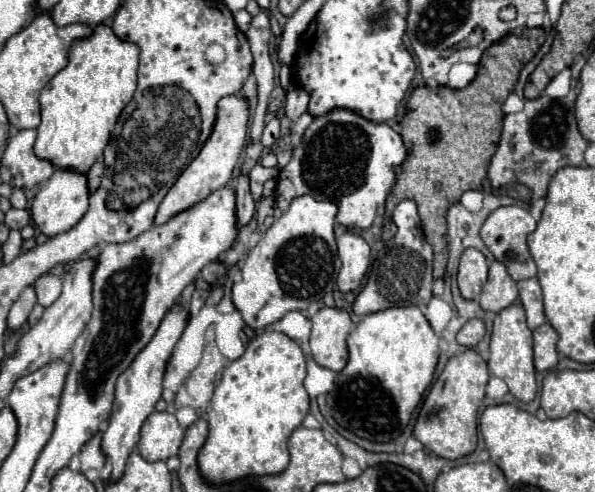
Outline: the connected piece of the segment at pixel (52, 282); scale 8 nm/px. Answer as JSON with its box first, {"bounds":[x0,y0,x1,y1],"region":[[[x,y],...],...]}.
{"bounds":[35,274,61,306],"region":[[[45,274],[45,276],[41,276],[35,284],[35,290],[37,290],[37,298],[39,298],[39,304],[41,306],[51,306],[57,298],[59,298],[59,294],[61,294],[61,278],[55,278],[55,276],[51,276],[51,274]]]}

